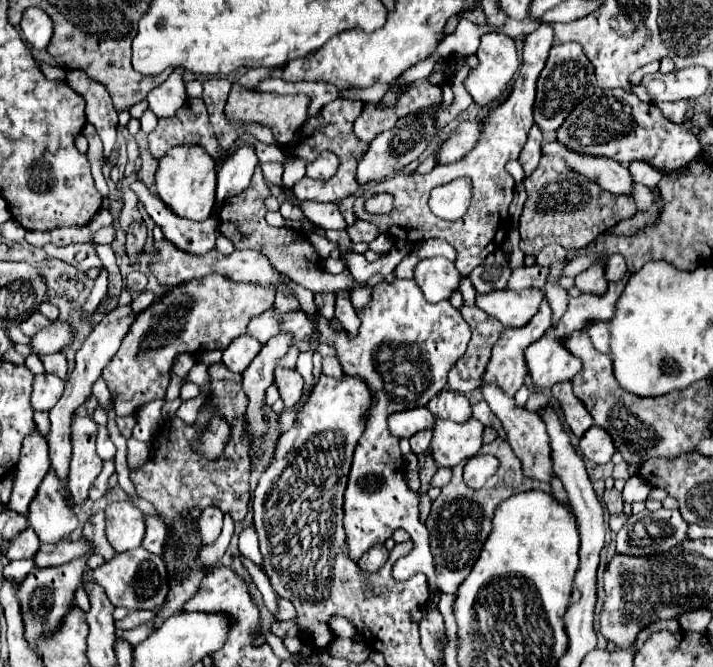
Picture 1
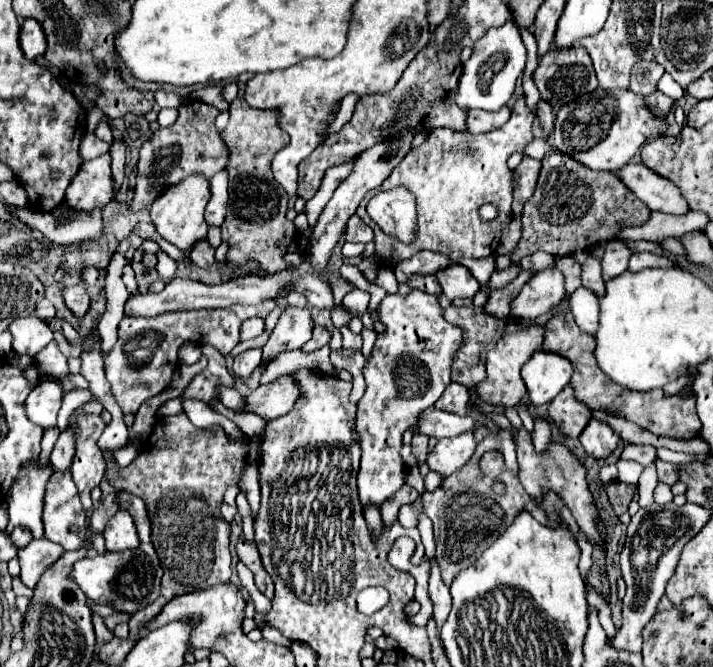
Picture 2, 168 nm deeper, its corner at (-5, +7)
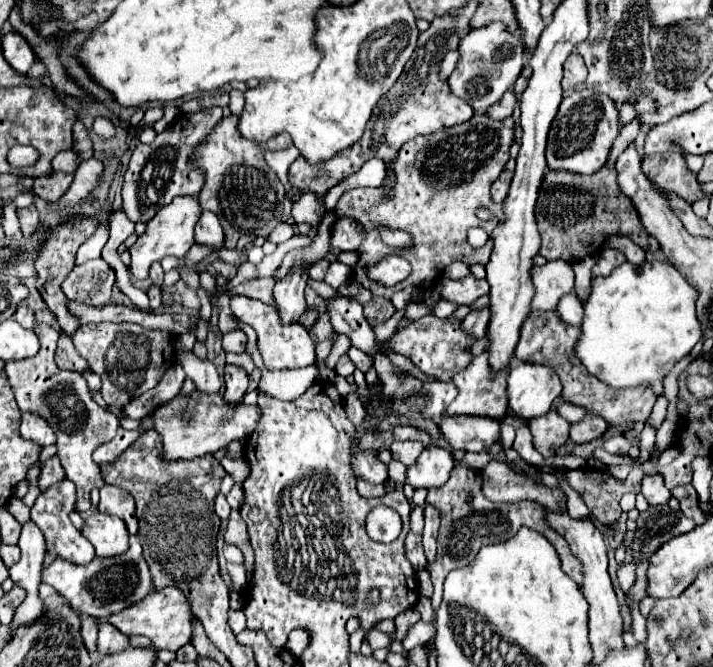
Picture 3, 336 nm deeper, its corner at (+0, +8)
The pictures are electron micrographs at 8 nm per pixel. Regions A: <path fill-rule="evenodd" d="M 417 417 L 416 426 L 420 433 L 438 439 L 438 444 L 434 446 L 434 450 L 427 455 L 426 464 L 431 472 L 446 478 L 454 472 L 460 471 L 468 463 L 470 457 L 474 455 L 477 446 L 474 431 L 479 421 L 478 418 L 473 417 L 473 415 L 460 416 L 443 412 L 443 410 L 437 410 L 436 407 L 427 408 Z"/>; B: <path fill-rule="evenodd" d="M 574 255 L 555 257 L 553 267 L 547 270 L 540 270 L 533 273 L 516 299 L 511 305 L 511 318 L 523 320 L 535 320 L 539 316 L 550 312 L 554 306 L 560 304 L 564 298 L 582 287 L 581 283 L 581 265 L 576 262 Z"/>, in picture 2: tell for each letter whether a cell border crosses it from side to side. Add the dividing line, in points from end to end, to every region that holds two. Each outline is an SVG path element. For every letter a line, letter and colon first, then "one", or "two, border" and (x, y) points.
A: two, border (473, 431), (465, 431), (454, 437), (441, 437), (438, 440)
B: two, border (552, 268), (557, 269), (564, 277), (564, 286), (567, 294)

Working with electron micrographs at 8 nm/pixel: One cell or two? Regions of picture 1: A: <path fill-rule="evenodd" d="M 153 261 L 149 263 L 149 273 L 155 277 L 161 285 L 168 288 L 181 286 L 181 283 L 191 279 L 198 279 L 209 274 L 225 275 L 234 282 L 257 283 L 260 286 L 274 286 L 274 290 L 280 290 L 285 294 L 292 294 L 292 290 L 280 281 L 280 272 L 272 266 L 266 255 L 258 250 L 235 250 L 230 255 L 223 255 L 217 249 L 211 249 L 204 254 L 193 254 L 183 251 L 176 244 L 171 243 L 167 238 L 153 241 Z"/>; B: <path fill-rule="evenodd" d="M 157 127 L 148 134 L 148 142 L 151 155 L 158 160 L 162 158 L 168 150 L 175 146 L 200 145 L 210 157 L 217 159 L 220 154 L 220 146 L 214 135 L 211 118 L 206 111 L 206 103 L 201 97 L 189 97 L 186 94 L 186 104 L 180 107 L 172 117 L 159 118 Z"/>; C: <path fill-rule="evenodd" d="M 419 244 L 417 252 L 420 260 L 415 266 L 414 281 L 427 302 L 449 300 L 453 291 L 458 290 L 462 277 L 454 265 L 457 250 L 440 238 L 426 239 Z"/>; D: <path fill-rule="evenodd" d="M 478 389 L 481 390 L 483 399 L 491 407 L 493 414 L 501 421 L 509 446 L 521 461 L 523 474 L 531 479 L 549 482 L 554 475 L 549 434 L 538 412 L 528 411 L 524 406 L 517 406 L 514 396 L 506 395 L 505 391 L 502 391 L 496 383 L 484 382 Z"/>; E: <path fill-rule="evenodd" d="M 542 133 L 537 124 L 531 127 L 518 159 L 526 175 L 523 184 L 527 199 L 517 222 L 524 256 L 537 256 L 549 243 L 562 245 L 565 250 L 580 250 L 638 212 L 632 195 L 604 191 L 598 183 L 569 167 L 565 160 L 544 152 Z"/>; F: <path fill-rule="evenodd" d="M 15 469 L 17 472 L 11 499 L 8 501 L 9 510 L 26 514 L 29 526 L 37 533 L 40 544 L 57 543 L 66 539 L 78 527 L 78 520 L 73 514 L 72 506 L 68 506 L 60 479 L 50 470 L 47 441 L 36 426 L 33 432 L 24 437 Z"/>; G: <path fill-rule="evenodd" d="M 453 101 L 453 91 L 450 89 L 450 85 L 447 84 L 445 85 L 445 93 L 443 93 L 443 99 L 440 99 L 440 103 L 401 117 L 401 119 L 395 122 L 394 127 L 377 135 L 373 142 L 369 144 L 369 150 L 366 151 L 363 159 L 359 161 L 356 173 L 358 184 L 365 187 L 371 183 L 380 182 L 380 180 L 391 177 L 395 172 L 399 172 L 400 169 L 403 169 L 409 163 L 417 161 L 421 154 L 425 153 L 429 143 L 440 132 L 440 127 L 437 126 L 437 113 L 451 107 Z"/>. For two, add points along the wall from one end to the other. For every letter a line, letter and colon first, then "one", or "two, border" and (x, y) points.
A: one
B: one
C: two, border (420, 260), (425, 257), (441, 255), (453, 262)
D: one
E: two, border (544, 152), (540, 156), (536, 167), (526, 176)
F: two, border (49, 469), (36, 488), (26, 514)
G: one

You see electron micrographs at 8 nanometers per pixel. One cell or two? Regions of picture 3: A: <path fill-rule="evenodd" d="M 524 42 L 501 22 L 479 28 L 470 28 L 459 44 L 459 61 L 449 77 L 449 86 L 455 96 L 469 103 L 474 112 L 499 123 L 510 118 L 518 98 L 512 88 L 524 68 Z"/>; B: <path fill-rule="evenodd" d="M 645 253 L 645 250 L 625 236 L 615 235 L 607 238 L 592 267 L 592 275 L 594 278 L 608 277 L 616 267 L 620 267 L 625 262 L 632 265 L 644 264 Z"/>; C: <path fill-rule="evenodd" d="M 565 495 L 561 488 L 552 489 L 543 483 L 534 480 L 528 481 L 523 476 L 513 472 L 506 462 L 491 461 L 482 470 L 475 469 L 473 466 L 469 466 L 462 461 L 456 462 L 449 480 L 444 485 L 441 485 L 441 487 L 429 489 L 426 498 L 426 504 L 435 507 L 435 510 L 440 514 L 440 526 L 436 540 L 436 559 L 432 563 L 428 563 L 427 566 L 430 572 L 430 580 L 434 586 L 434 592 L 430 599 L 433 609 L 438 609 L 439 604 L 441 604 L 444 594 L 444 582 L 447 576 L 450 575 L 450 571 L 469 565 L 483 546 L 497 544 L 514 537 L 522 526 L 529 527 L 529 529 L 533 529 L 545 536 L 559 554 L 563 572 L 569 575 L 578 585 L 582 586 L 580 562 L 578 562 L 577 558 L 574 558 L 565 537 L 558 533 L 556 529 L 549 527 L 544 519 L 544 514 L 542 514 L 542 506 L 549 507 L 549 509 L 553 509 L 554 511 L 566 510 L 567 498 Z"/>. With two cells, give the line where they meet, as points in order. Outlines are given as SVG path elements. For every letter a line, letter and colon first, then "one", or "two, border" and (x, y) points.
A: two, border (511, 90), (507, 90), (483, 114)
B: two, border (604, 247), (616, 248), (625, 257), (626, 261)
C: two, border (481, 470), (481, 491), (489, 500), (500, 502), (529, 499), (535, 500), (542, 505)

